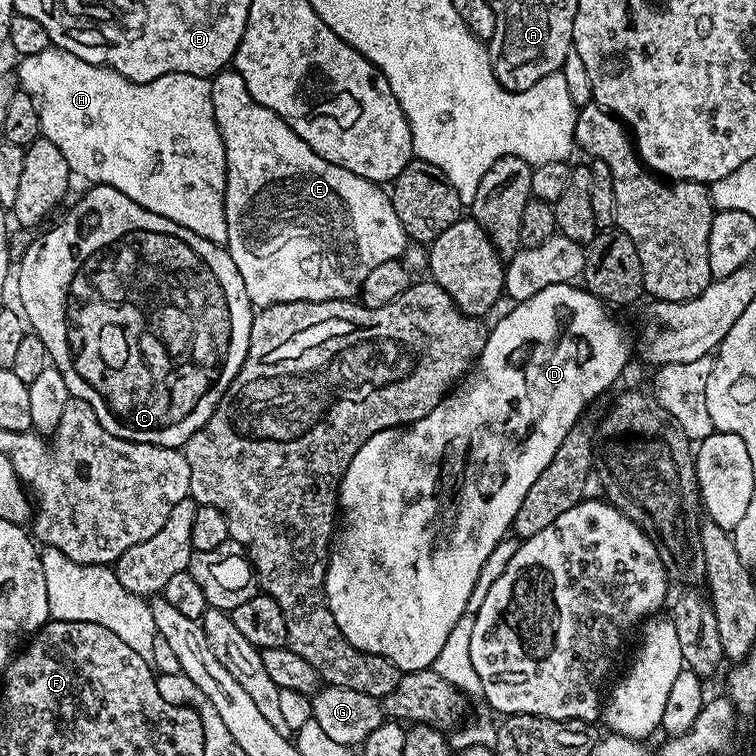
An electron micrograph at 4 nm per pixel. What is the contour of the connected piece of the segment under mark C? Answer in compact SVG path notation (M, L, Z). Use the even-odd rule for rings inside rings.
M92 184L89 189L65 220L58 221L49 232L37 238L37 245L32 244L25 250L20 260L20 273L14 276L14 292L16 288L20 295L19 307L27 327L45 343L51 367L59 370L62 378L66 378L69 397L86 402L94 414L98 414L98 422L102 422L110 434L139 444L183 449L185 442L207 422L210 414L214 414L222 394L226 394L230 382L234 382L238 370L244 365L250 346L254 306L246 294L242 274L238 274L238 266L234 266L234 258L230 258L227 247L202 238L202 234L194 234L194 230L186 230L186 226L178 226L178 222L170 222L170 218L162 218L162 214L154 214L138 206L138 202L126 198L126 194L114 186Z

